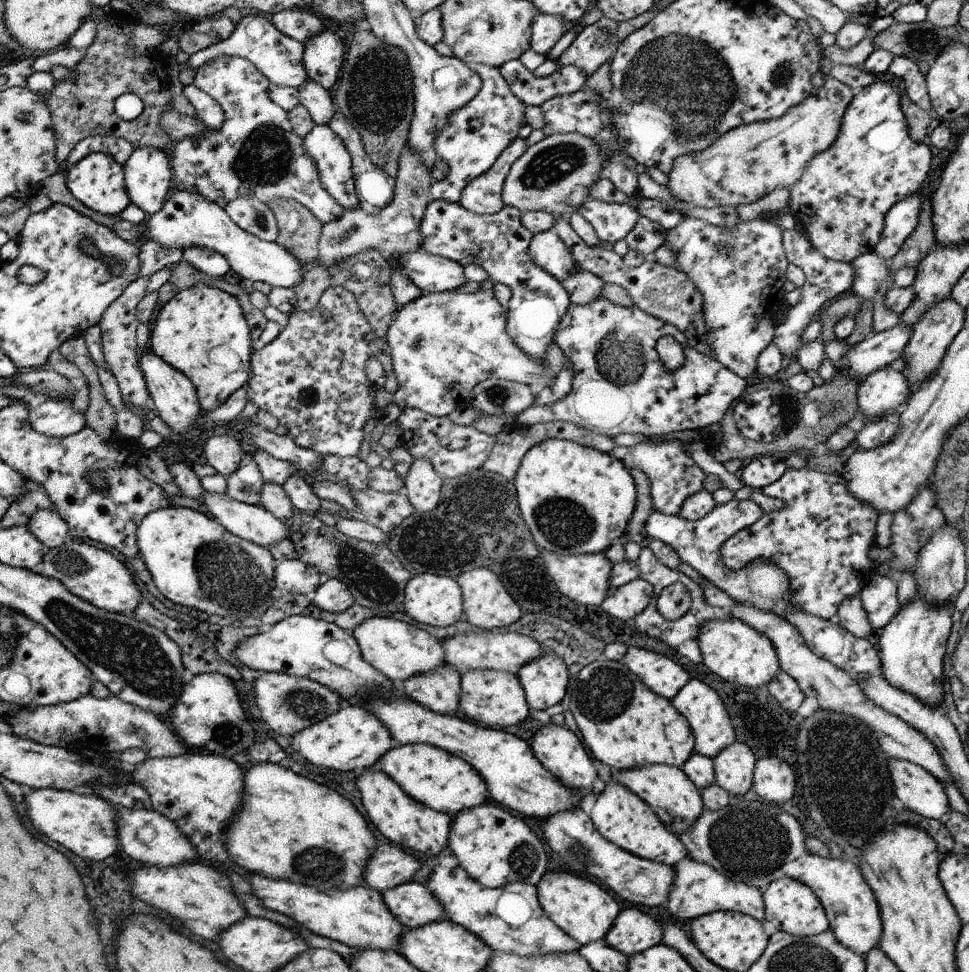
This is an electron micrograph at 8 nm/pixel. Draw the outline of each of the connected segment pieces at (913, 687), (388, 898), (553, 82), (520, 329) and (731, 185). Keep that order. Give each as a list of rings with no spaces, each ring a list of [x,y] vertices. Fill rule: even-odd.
[[[916,597],[910,604],[900,607],[897,615],[881,630],[877,645],[881,660],[879,674],[888,684],[936,710],[944,702],[943,658],[953,623],[952,611],[953,605],[933,607]]]
[[[412,880],[383,892],[388,910],[409,929],[448,920],[443,904],[427,886]]]
[[[518,59],[505,62],[499,71],[512,92],[525,105],[533,107],[540,107],[554,97],[578,92],[588,77],[575,66],[563,66],[547,77],[536,77]]]
[[[432,199],[424,211],[421,222],[420,232],[423,243],[420,249],[459,262],[463,267],[480,265],[492,281],[506,285],[512,291],[506,308],[508,311],[506,325],[508,334],[527,355],[548,365],[545,360],[545,352],[552,343],[555,344],[555,332],[560,326],[560,319],[567,313],[572,302],[564,285],[548,274],[546,269],[536,266],[534,261],[530,260],[527,250],[533,234],[522,224],[521,216],[522,213],[511,206],[504,206],[502,210],[491,215],[481,215],[466,210],[459,202],[451,203]]]
[[[825,76],[820,90],[783,117],[737,126],[707,149],[680,155],[667,174],[667,188],[680,201],[705,209],[750,204],[778,187],[791,190],[812,155],[826,150],[836,140],[841,118],[854,95],[847,84]]]

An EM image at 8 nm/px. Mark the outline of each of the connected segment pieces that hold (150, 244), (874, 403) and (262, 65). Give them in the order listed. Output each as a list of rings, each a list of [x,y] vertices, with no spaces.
[[[143,240],[140,247],[140,274],[139,277],[148,275],[154,277],[160,269],[176,265],[183,260],[183,248],[162,246],[158,241]]]
[[[887,367],[871,372],[860,380],[857,401],[866,417],[888,418],[902,408],[912,392],[902,371]]]
[[[259,13],[247,14],[237,22],[234,32],[226,40],[218,41],[190,55],[187,62],[182,64],[181,69],[187,66],[195,72],[197,68],[218,57],[239,56],[251,59],[275,85],[298,88],[310,78],[304,64],[304,54],[304,43],[285,35],[269,18]]]

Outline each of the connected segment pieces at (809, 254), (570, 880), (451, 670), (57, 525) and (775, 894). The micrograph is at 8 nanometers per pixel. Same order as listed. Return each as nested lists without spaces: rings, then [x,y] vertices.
[[[798,228],[783,230],[783,245],[787,259],[804,271],[805,283],[800,288],[803,290],[801,301],[795,307],[786,309],[785,321],[776,325],[772,343],[778,345],[783,354],[785,365],[796,360],[802,364],[806,373],[814,374],[814,372],[819,372],[819,368],[826,358],[824,347],[820,340],[804,345],[801,342],[801,336],[813,317],[827,304],[850,292],[855,272],[850,263],[826,258],[810,244],[808,237]]]
[[[546,871],[539,880],[538,899],[542,910],[581,946],[604,939],[621,911],[616,898],[595,881],[565,871]]]
[[[452,665],[412,675],[400,686],[408,698],[435,713],[452,715],[459,708],[461,674]]]
[[[52,509],[37,510],[27,525],[31,527],[35,537],[50,549],[63,545],[70,538],[67,522]]]
[[[790,877],[772,880],[763,892],[765,919],[772,922],[778,931],[797,937],[811,937],[829,929],[829,922],[816,893],[803,882]]]

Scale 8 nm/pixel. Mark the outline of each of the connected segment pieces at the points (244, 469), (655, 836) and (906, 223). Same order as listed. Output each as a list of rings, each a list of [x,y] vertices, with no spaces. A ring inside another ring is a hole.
[[[245,448],[238,467],[234,473],[226,477],[228,483],[226,494],[248,504],[260,505],[260,493],[264,480],[253,458],[253,452],[249,448]]]
[[[616,782],[601,785],[596,791],[596,803],[590,818],[597,831],[606,840],[643,859],[675,866],[679,860],[690,855],[679,836],[664,826],[646,801]]]
[[[919,192],[897,202],[886,213],[880,240],[874,245],[873,252],[886,260],[896,256],[903,242],[916,228],[920,211]]]

